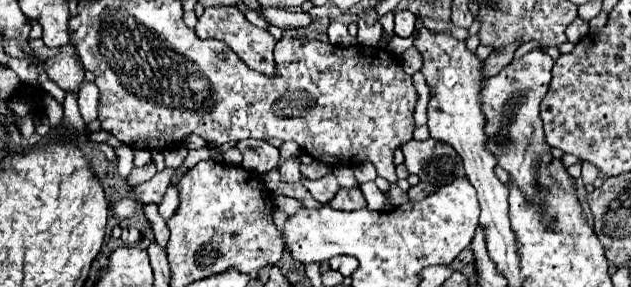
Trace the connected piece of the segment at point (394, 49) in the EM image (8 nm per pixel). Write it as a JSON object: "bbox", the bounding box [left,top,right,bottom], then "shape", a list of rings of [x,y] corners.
{"bbox":[388,31,415,57],"shape":[[[415,31],[411,37],[406,39],[399,38],[395,35],[396,38],[393,38],[388,45],[388,50],[393,53],[396,57],[400,57],[407,49],[413,46],[415,41]]]}

